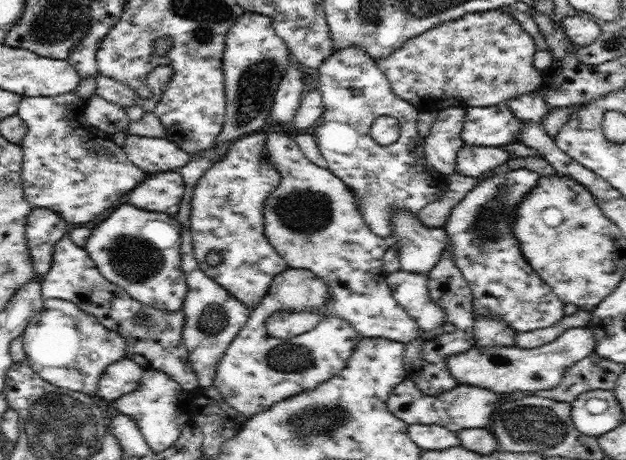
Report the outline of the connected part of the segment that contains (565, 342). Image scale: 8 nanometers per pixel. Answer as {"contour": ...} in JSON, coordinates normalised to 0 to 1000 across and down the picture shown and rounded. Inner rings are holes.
{"contour":[[[920,711],[907,713],[879,746],[847,759],[827,750],[764,754],[757,748],[744,765],[712,776],[712,796],[732,837],[765,839],[800,861],[879,848],[891,839],[911,796],[942,774],[950,754],[949,733],[942,713]]]}

